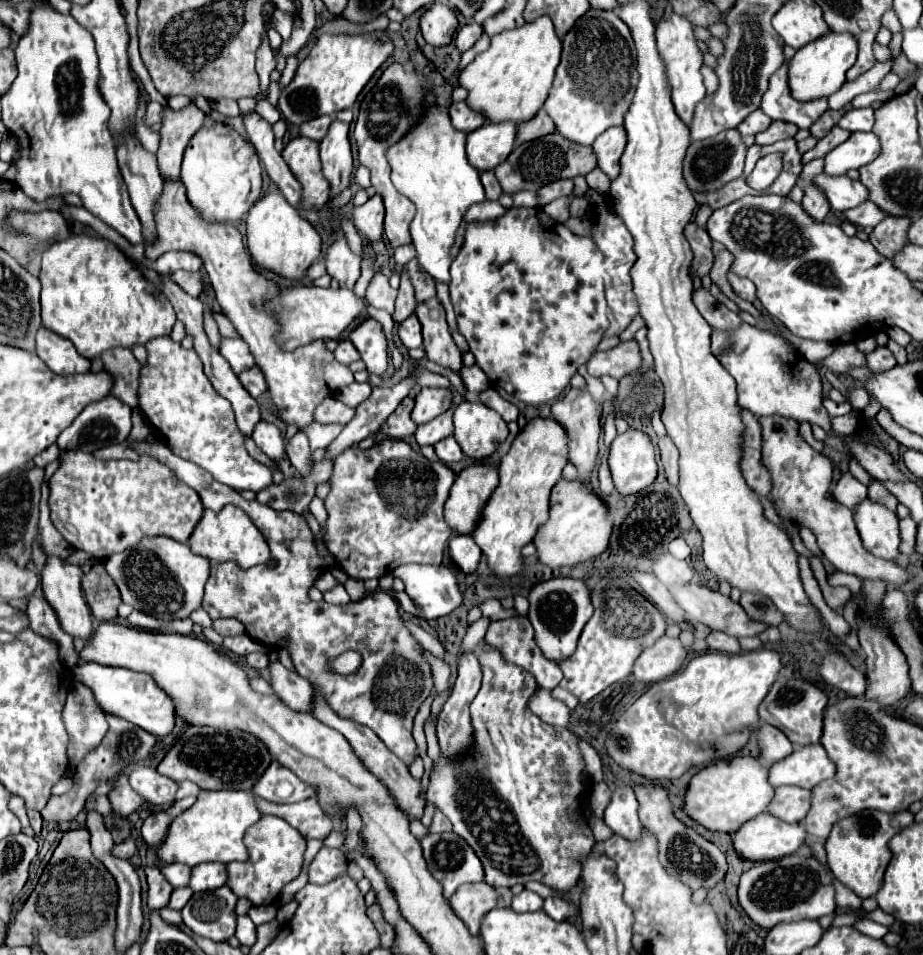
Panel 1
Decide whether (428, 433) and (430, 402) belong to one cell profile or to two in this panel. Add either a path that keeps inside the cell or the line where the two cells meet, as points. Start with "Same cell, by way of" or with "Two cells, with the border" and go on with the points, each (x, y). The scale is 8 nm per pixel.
Two cells, with the border (419, 426), (432, 421), (438, 415), (443, 415), (446, 411), (452, 409)

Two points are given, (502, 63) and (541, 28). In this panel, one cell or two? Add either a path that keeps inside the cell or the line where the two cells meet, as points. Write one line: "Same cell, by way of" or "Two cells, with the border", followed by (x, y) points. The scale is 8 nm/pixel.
Same cell, by way of (525, 51)

